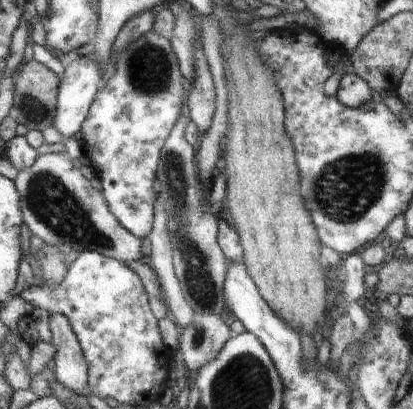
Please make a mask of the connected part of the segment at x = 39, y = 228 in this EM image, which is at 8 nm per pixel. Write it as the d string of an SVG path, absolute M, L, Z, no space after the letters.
M63 153L38 155L31 165L31 169L23 169L17 176L19 189L22 191L22 205L26 226L31 233L41 239L45 245L59 249L63 255L71 251L97 251L107 257L114 257L119 261L142 261L148 263L148 257L142 252L141 239L129 233L110 212L103 192L97 190L91 182L83 176L81 170L75 167L72 159Z

